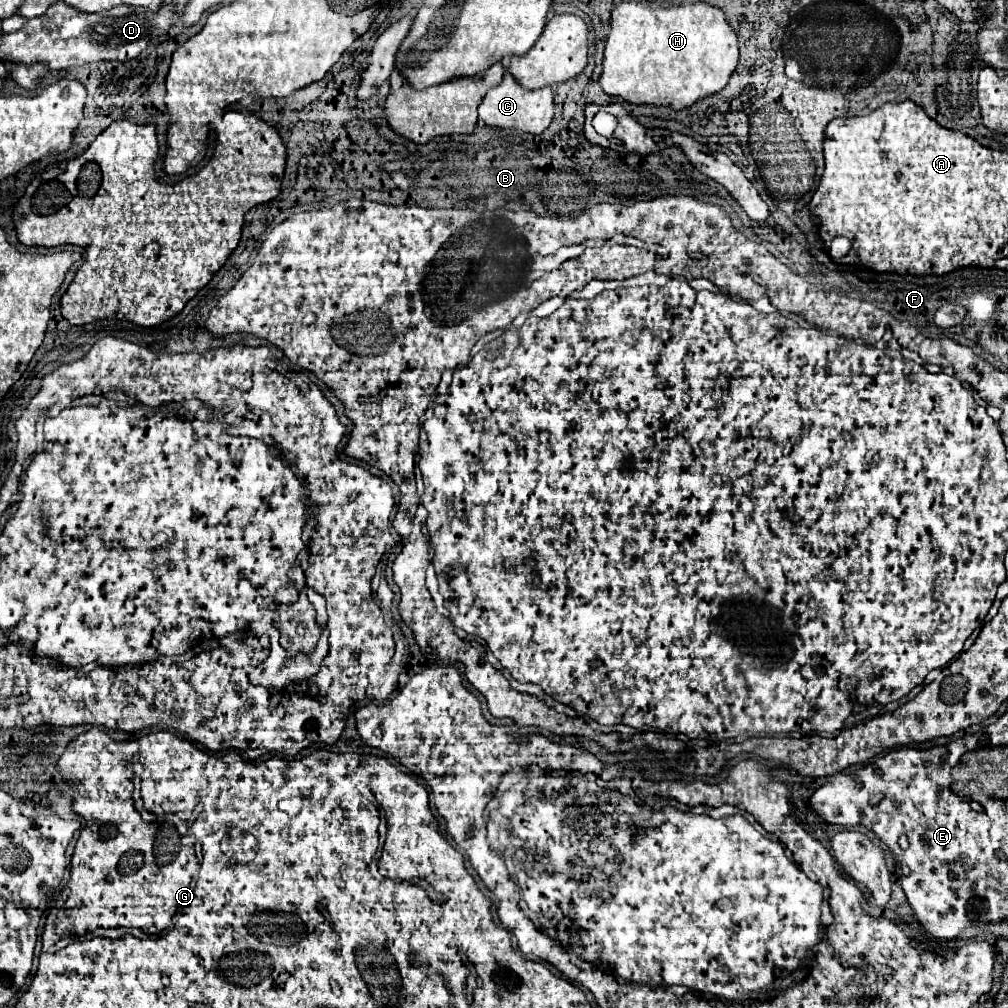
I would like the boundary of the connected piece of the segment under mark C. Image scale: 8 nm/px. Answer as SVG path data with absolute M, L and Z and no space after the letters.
M505 71L503 81L487 91L479 105L479 119L491 127L513 127L533 135L541 135L553 119L553 91L551 87L541 87L539 91L527 91L515 83L515 77Z

